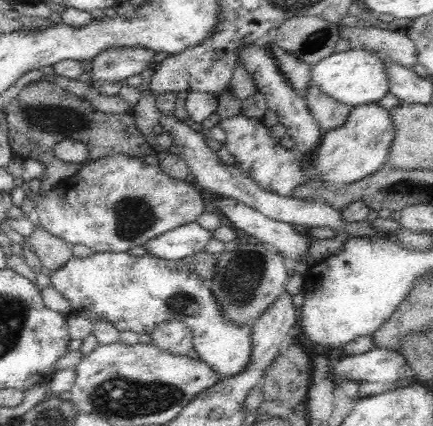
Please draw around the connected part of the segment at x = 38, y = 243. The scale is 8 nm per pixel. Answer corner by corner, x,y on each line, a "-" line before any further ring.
31,211
28,218
35,225
32,234
27,238
34,255
39,258
44,270
57,271
73,256
73,245
45,231
38,224
35,211

